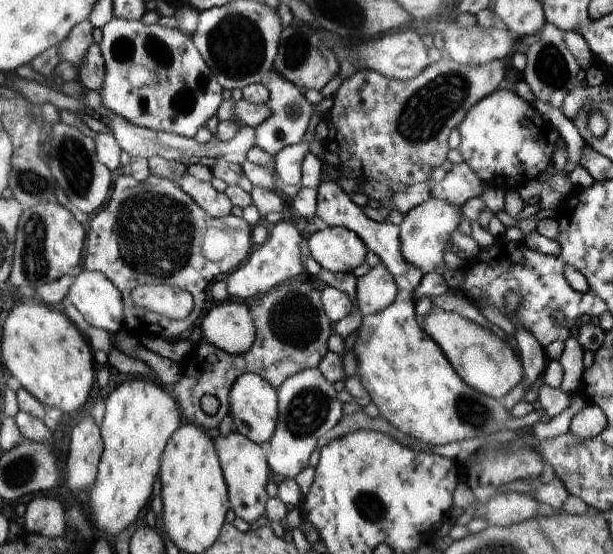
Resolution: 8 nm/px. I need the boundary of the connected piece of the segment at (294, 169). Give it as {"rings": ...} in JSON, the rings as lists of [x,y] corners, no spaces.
{"rings":[[[301,139],[296,145],[285,147],[274,157],[275,172],[283,185],[300,185],[303,157],[309,153],[310,143]]]}

